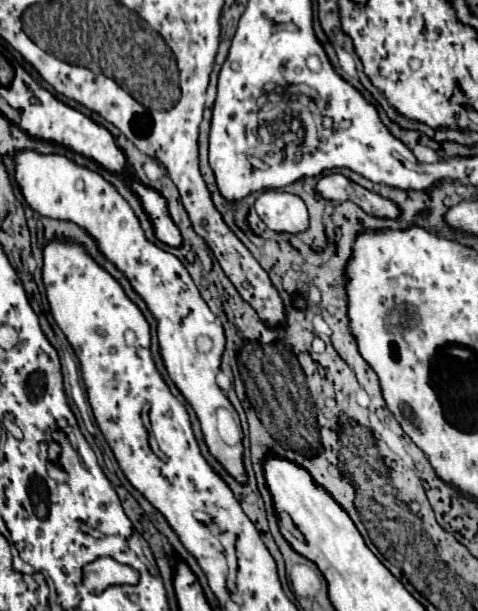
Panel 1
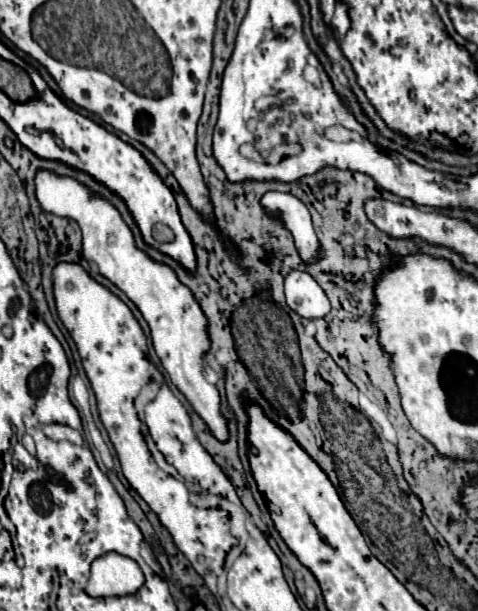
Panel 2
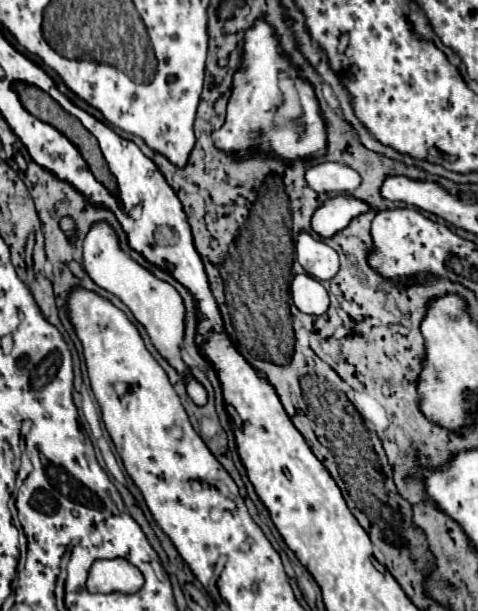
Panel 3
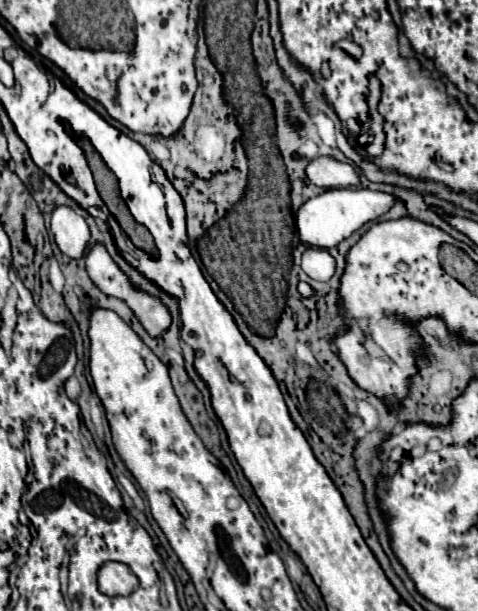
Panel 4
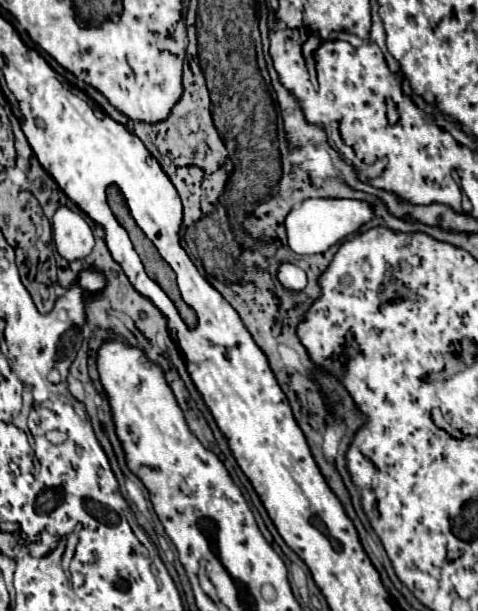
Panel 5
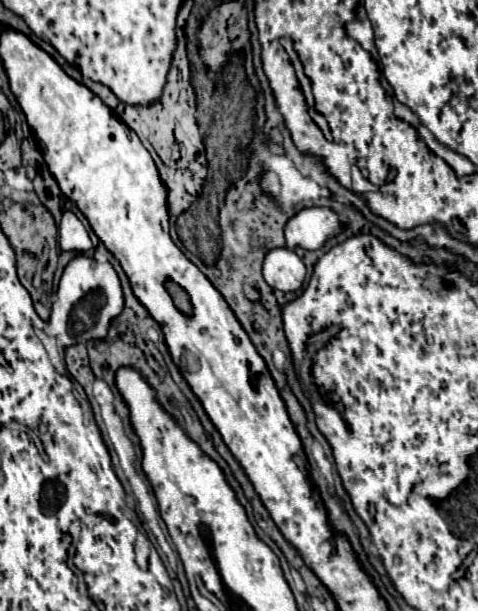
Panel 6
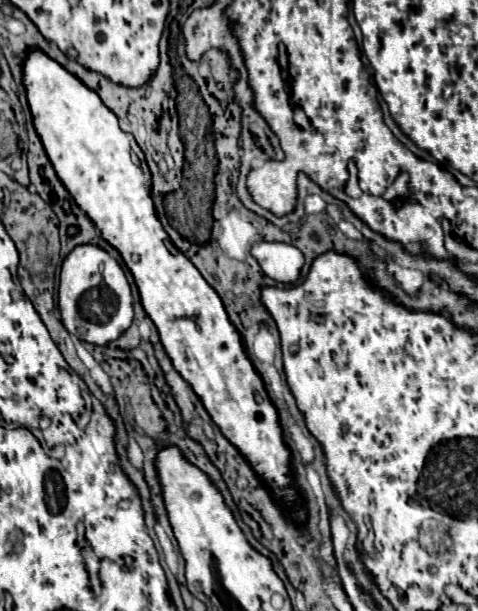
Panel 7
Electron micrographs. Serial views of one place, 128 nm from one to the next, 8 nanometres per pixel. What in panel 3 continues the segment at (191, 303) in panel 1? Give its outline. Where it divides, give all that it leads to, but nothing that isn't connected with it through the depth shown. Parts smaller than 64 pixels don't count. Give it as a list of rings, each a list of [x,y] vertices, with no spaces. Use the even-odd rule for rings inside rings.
[[[104,222],[94,224],[88,232],[88,236],[84,238],[84,270],[96,286],[118,296],[130,308],[134,318],[146,328],[154,348],[184,376],[186,390],[188,390],[188,396],[192,398],[192,402],[198,406],[206,404],[206,390],[190,376],[188,366],[180,358],[180,344],[182,344],[182,336],[184,336],[184,306],[182,306],[180,294],[170,284],[158,280],[148,270],[144,270],[138,262],[134,262],[130,256],[126,256],[118,248],[118,238],[116,238],[114,230]]]

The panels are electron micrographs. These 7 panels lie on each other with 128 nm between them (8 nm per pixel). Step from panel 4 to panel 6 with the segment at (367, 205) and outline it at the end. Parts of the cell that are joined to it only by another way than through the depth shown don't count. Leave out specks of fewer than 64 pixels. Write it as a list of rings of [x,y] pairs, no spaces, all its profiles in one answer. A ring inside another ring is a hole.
[[[306,208],[300,210],[286,224],[286,244],[290,248],[302,246],[306,250],[320,248],[328,238],[342,230],[340,218],[330,208]]]

